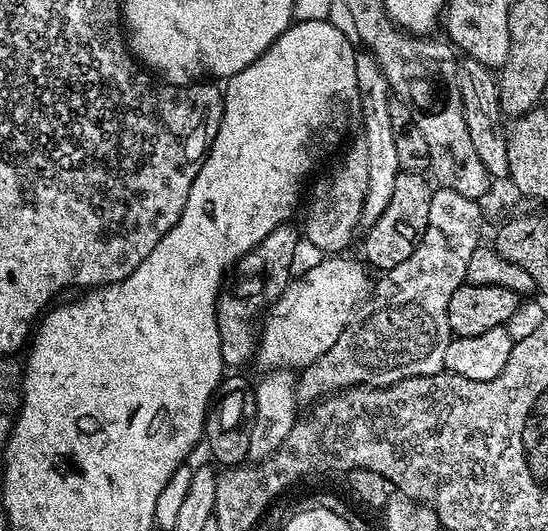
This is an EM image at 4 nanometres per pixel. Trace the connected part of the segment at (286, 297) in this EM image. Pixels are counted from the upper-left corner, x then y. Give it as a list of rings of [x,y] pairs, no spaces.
[[[331,254],[317,262],[313,270],[295,276],[281,294],[281,298],[277,298],[277,302],[267,309],[262,321],[257,353],[257,364],[263,367],[261,369],[302,370],[308,368],[317,358],[321,358],[321,354],[325,354],[325,350],[329,350],[329,346],[333,346],[333,342],[341,338],[341,334],[355,316],[355,311],[367,303],[373,291],[373,276],[371,280],[370,274],[372,275],[368,265],[362,259],[350,260],[347,254]]]

